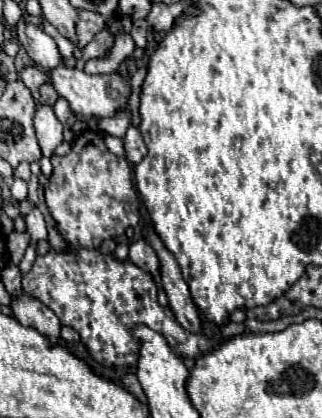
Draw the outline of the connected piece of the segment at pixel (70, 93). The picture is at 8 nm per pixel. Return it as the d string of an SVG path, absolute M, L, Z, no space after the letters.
M64 64L52 68L46 72L50 84L58 92L60 98L64 98L76 116L88 118L88 116L114 116L114 112L128 102L130 96L130 82L120 74L100 74L100 76L88 76L82 68L66 68Z

